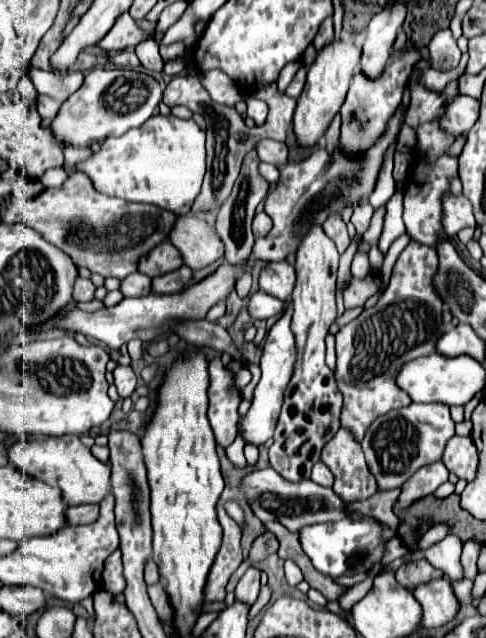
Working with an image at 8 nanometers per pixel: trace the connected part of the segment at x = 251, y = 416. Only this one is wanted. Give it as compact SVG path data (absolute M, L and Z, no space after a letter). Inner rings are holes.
M287 304L283 316L275 322L275 326L269 330L269 336L265 340L265 348L263 348L263 356L261 356L261 380L255 388L255 398L251 402L251 408L247 412L247 416L241 422L241 430L243 430L243 438L245 442L251 442L255 446L265 444L275 430L277 424L277 416L283 404L283 388L287 386L291 372L293 372L293 334L291 334L291 314L293 308L291 304Z

